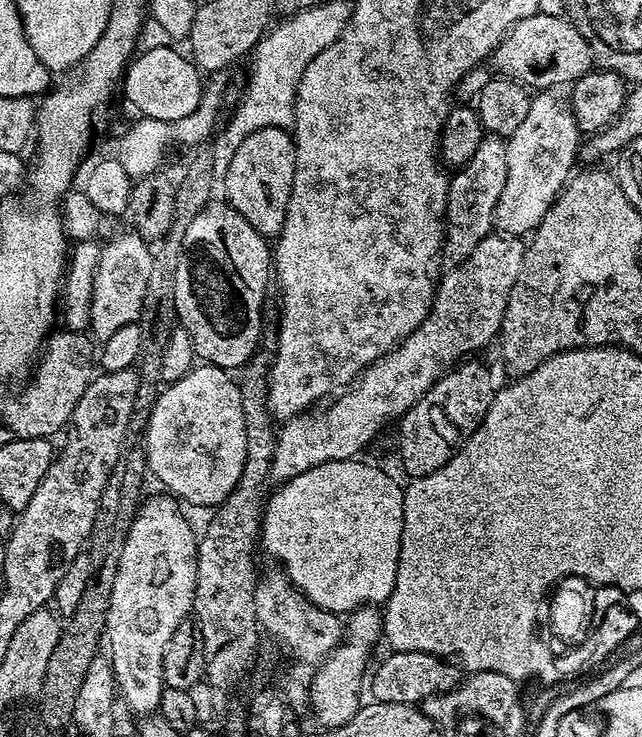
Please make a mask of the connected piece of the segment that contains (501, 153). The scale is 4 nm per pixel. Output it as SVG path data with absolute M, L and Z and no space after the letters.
M488 134L478 150L474 150L474 158L467 160L448 181L442 256L449 260L449 265L460 264L483 240L488 239L502 186L506 186L506 143L501 137Z

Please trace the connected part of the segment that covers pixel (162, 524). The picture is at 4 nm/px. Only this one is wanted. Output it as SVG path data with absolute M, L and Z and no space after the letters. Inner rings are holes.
M149 495L141 503L126 534L118 574L114 574L106 629L106 652L116 675L119 699L140 718L159 709L166 687L162 674L166 642L182 621L189 619L196 589L198 532L180 513L181 505L171 495L163 495Z

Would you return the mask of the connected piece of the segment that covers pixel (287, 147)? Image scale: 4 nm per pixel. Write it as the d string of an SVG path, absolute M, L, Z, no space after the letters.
M259 128L237 148L222 181L223 199L266 238L280 235L286 222L296 169L296 141L287 128Z

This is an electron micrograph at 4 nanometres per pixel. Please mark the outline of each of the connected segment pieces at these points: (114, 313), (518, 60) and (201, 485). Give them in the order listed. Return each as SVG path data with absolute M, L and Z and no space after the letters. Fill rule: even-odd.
M135 232L118 236L101 247L98 269L94 276L91 322L88 327L97 341L102 342L124 326L139 321L153 260L152 253L147 241Z
M542 11L524 18L504 35L503 42L492 51L490 64L501 77L515 80L528 90L556 90L559 84L572 86L594 68L590 46L576 27L563 15L551 16Z
M201 363L181 380L167 385L157 395L148 415L148 426L142 437L144 454L148 458L147 471L151 475L153 472L169 488L165 489L185 505L201 504L208 509L218 506L234 490L238 478L242 478L242 466L246 462L246 422L239 383L228 376L231 375L223 368Z

